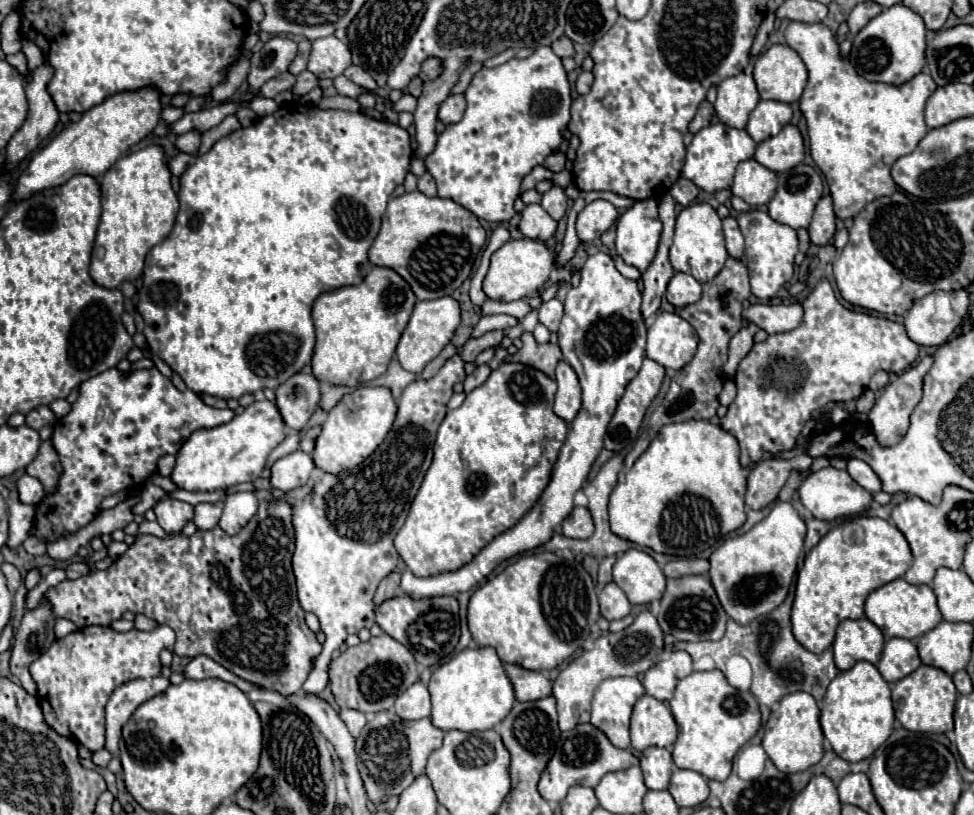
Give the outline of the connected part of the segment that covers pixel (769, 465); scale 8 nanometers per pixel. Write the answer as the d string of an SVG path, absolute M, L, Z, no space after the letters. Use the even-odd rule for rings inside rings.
M805 453L789 460L768 458L752 468L748 474L746 506L762 510L778 498L780 488L786 484L792 470L805 470L811 466L811 457Z

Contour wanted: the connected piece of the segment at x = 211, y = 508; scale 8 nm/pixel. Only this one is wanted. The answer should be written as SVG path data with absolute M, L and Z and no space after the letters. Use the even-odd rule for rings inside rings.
M214 502L214 504L198 504L196 506L196 518L194 518L194 524L198 530L212 530L218 520L220 520L220 514L224 510L224 504L222 502Z

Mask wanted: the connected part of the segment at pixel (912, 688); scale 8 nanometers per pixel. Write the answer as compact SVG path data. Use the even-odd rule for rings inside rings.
M920 666L908 678L902 678L900 682L892 684L892 702L896 710L896 720L910 732L924 732L924 734L944 734L954 728L952 714L954 714L954 702L958 698L958 690L952 682L952 678L934 668L934 666Z

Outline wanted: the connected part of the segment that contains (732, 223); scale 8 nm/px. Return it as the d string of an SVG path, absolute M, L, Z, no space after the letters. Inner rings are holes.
M732 216L724 218L724 236L726 236L726 248L728 248L728 256L740 260L744 254L744 238L740 234L740 228L736 224L736 220Z

